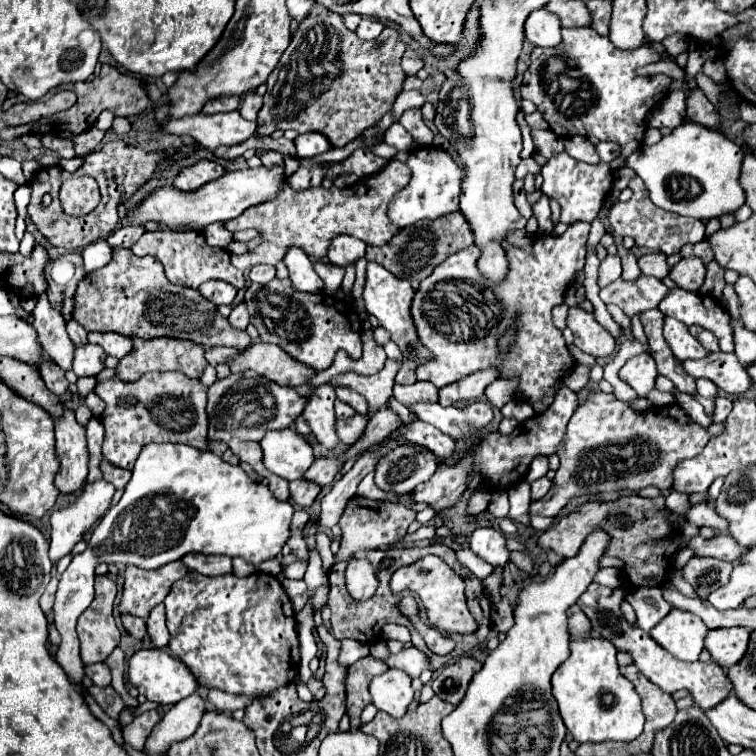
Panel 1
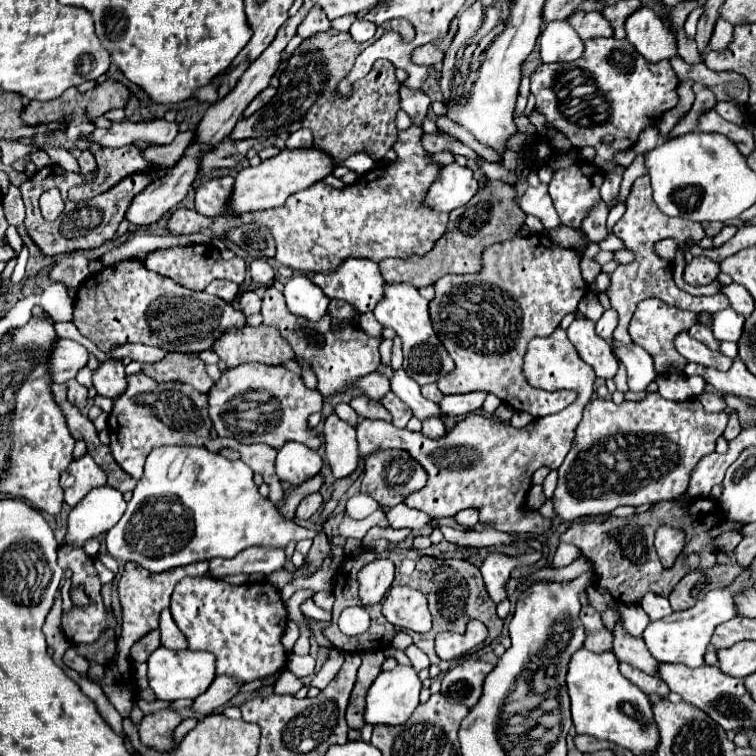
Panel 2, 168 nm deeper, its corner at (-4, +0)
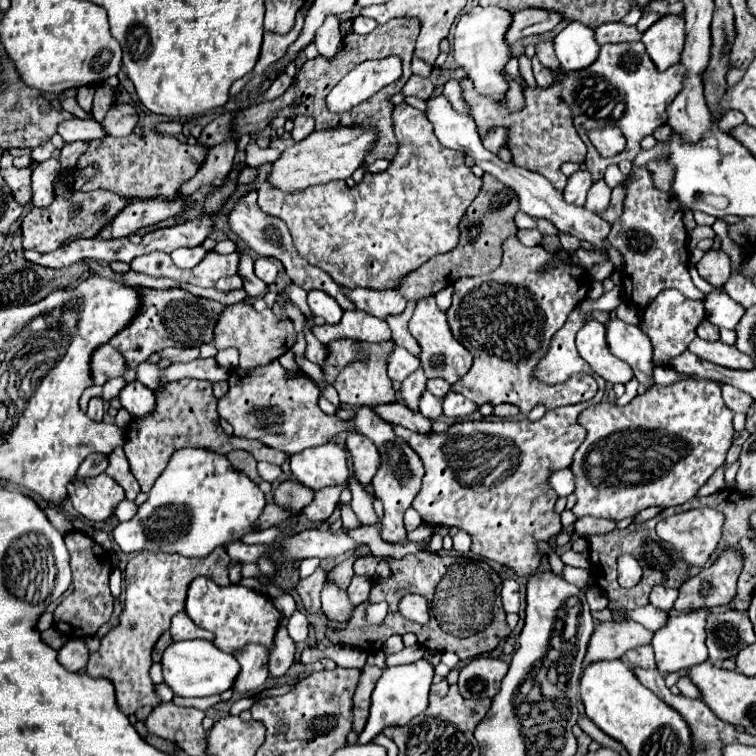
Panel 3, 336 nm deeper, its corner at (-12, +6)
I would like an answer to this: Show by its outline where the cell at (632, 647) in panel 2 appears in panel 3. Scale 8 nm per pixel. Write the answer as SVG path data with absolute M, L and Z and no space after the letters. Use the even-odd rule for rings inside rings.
M682 677L678 683L676 683L676 687L680 689L680 693L684 695L684 697L690 697L690 699L700 699L700 689L688 679L688 677Z

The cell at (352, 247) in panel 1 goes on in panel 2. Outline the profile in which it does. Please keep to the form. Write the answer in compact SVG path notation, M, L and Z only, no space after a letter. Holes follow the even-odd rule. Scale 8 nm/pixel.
M348 259L348 261L342 261L340 267L336 267L336 271L332 273L318 273L316 277L312 277L312 281L322 287L322 291L330 297L330 299L342 299L350 305L354 305L358 309L358 313L364 313L364 311L372 311L376 307L376 303L382 299L382 285L384 285L384 279L382 275L378 273L378 265L374 261L368 261L368 259Z

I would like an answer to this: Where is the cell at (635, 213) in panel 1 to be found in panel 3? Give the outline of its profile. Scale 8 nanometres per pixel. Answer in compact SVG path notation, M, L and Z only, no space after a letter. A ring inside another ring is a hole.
M616 164L609 165L604 180L613 189L617 185L626 187L626 199L622 215L616 223L612 223L612 231L608 233L608 245L614 247L624 257L624 295L636 307L646 307L656 295L664 289L678 289L690 299L704 299L706 295L698 291L688 273L688 231L682 223L682 207L680 203L654 187L652 175L648 169L638 167L632 169L630 175L623 175ZM622 178L622 179L621 179ZM620 182L620 183L619 183ZM684 241L684 255L682 255Z

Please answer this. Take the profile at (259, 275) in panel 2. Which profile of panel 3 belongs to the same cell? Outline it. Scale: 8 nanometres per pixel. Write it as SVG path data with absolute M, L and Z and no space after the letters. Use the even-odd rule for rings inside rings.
M260 257L260 259L254 261L254 271L256 271L256 275L258 275L266 285L272 285L272 283L276 281L278 269L276 269L276 265L274 265L270 259L266 259L266 257Z

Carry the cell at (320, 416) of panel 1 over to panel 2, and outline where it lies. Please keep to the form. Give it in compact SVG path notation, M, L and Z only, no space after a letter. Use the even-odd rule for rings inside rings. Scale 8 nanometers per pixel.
M336 413L328 415L324 421L324 447L326 447L326 461L332 467L332 473L340 477L348 477L358 467L358 443L356 443L356 429L346 421L340 421Z

